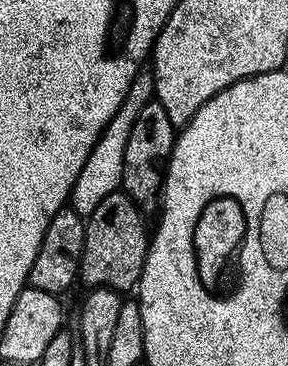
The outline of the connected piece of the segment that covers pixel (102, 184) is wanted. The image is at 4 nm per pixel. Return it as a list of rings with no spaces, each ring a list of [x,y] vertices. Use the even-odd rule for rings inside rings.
[[[140,69],[136,74],[117,116],[109,120],[109,124],[101,132],[97,144],[89,152],[89,160],[85,160],[85,168],[81,168],[81,176],[71,189],[70,209],[84,216],[91,214],[105,196],[116,193],[123,185],[123,165],[125,164],[125,144],[129,144],[129,136],[133,132],[133,124],[139,118],[146,102],[152,101],[155,93],[155,76],[150,69]]]

